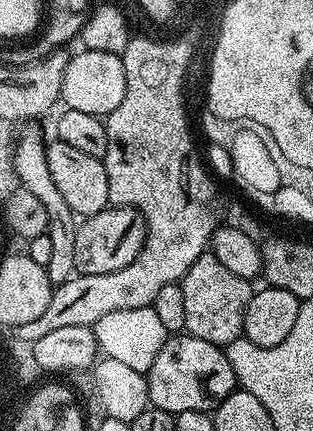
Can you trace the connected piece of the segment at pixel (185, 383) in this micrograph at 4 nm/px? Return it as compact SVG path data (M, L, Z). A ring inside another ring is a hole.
M189 334L171 335L145 377L150 404L175 414L188 410L210 412L221 400L228 398L228 394L236 391L234 372L226 360L225 351L217 344Z

